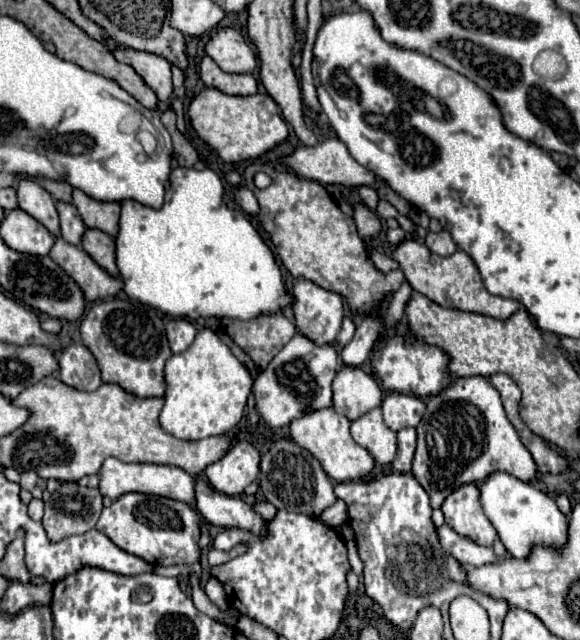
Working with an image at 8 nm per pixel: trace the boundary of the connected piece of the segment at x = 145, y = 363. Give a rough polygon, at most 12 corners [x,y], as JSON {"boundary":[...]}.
{"boundary":[[120,298],[80,336],[104,384],[164,396],[172,352],[154,308]]}

